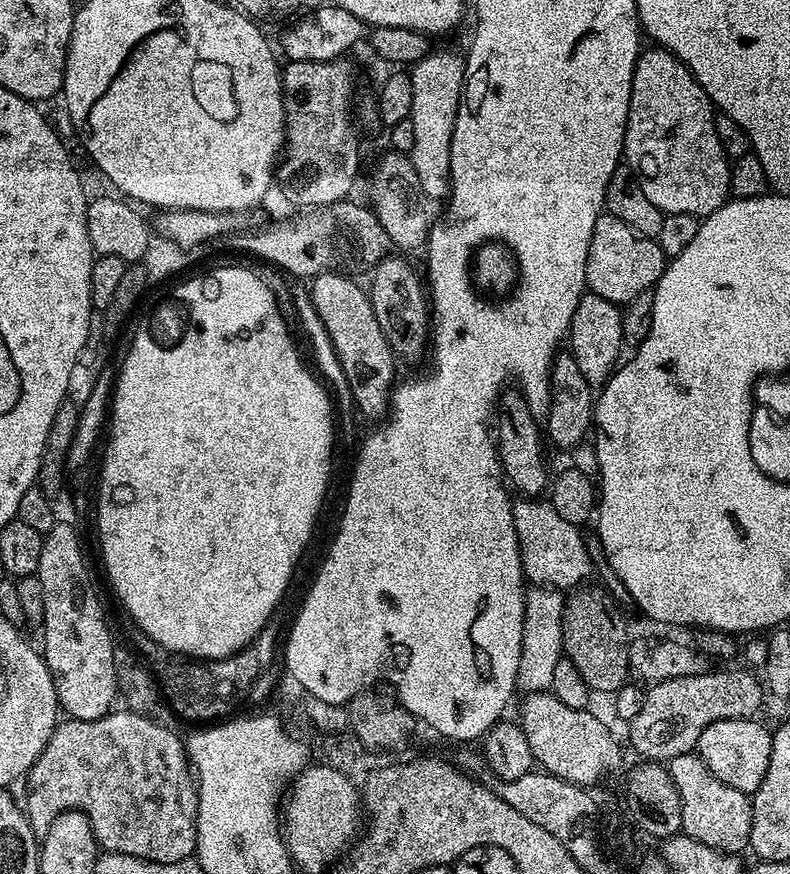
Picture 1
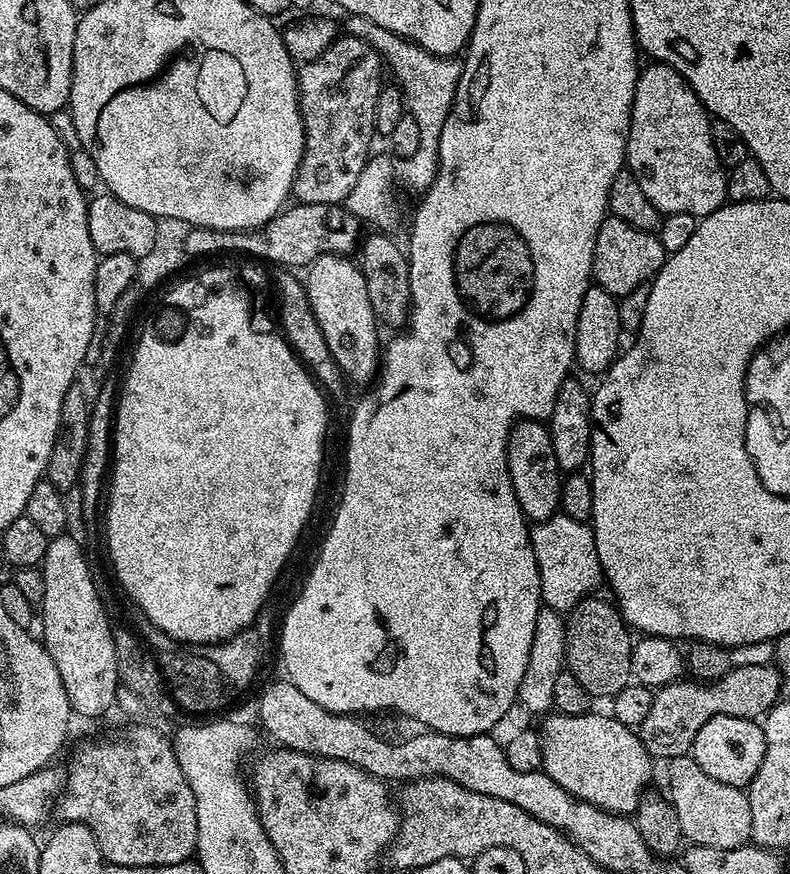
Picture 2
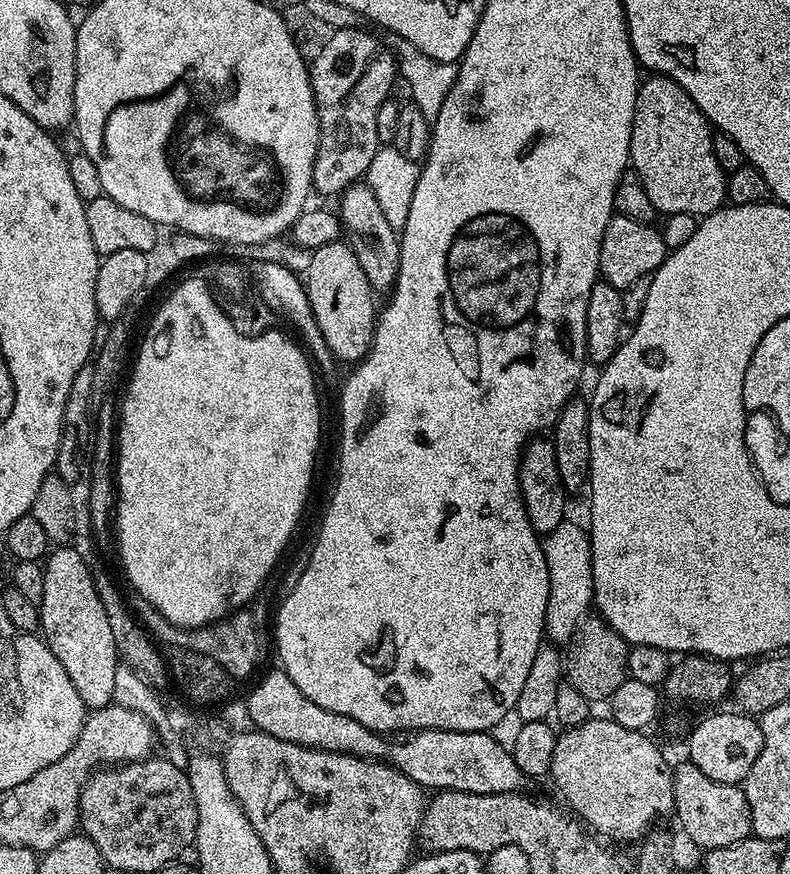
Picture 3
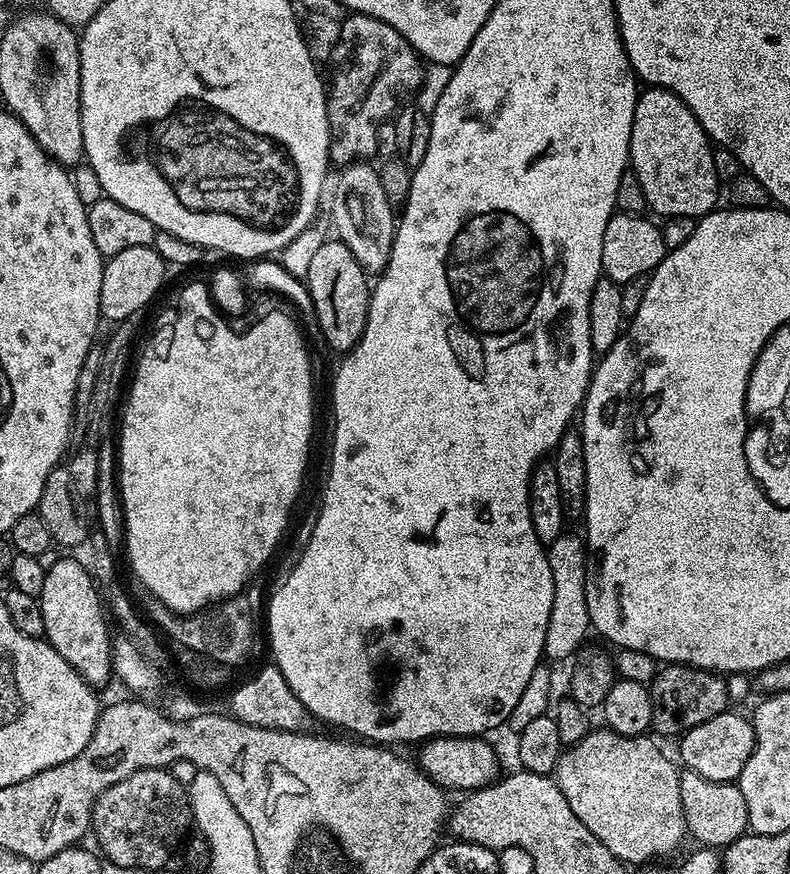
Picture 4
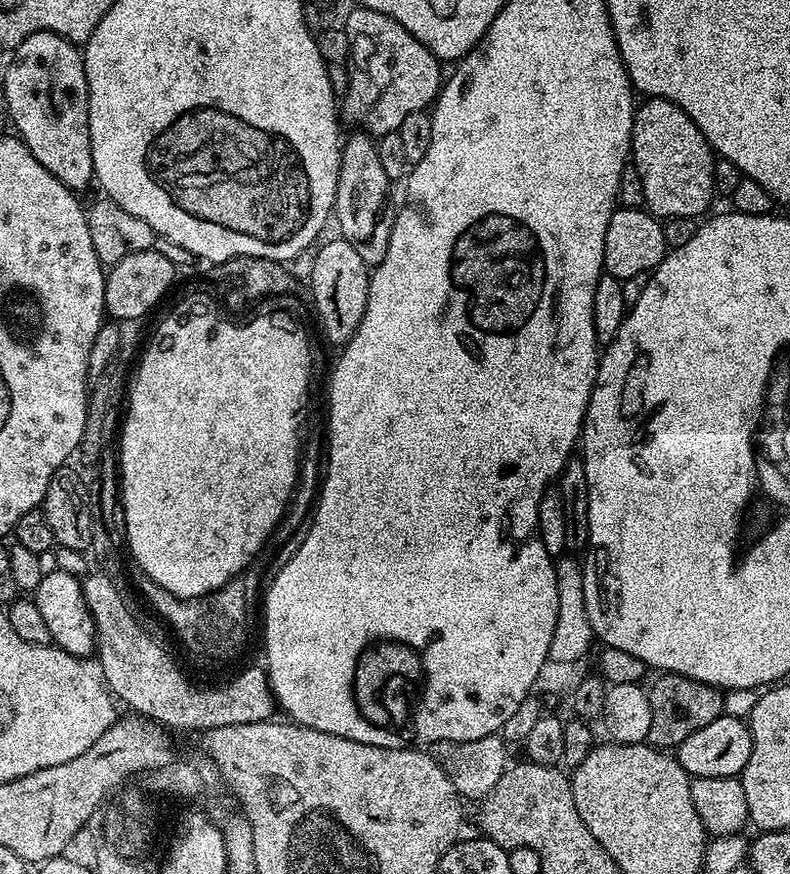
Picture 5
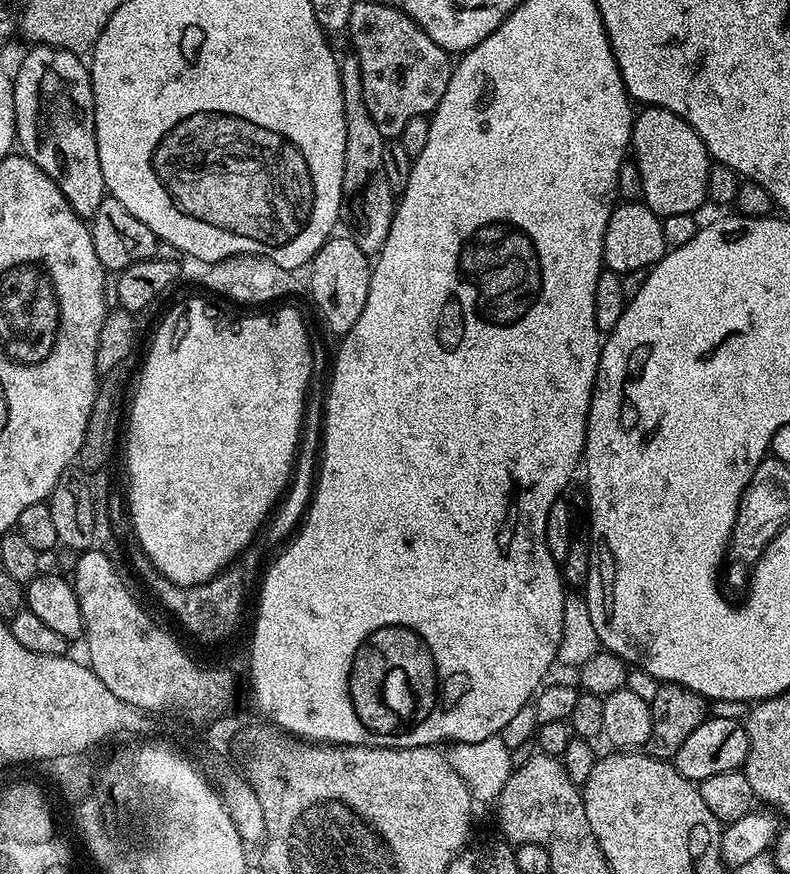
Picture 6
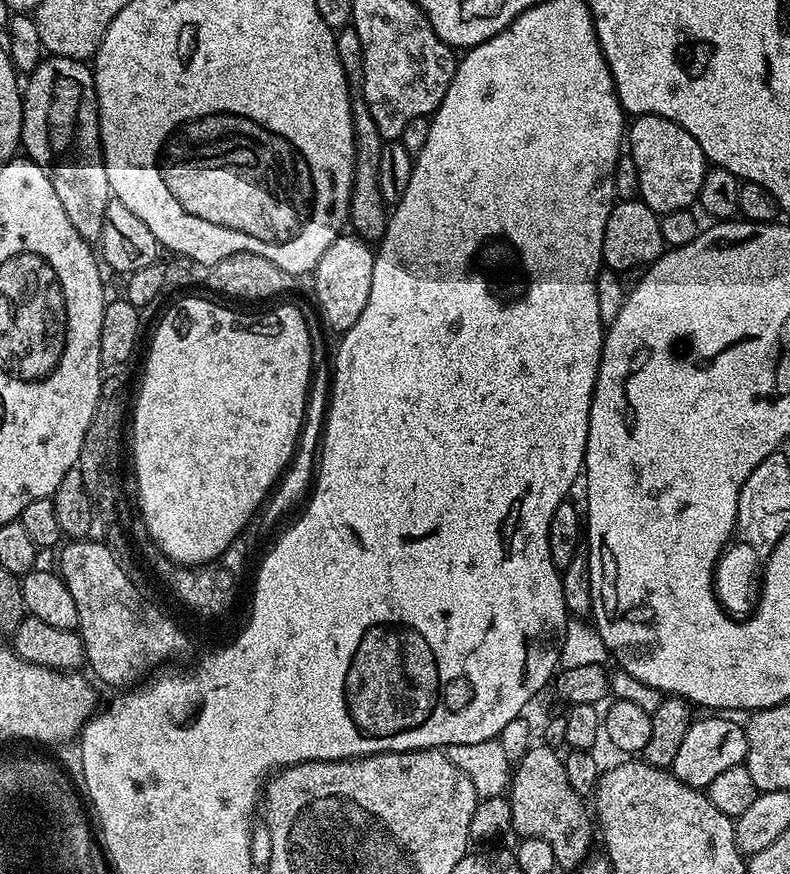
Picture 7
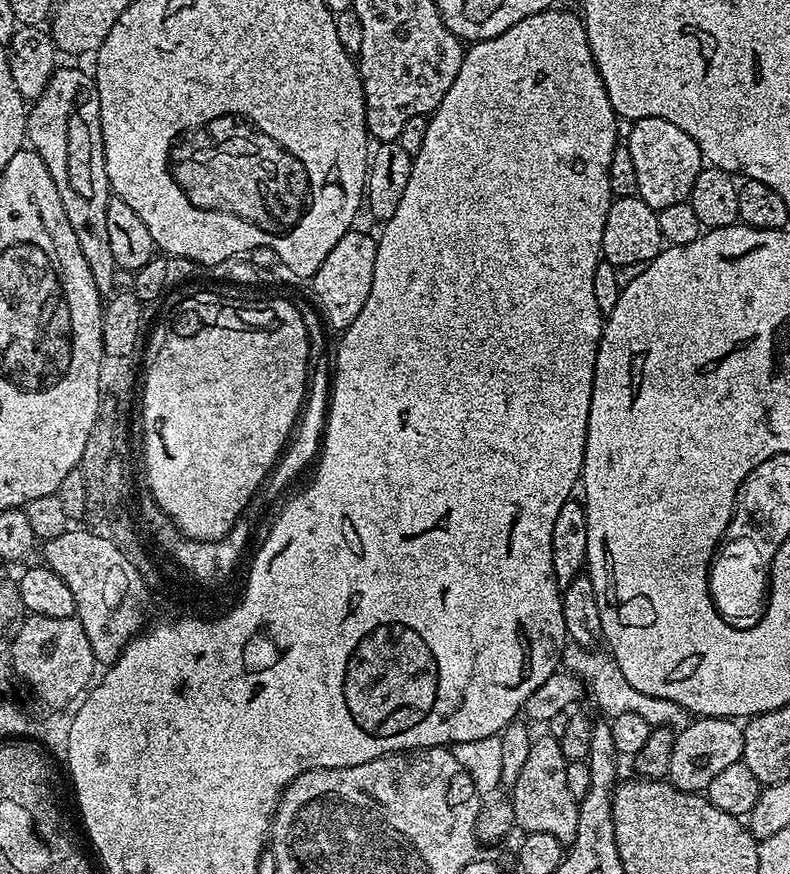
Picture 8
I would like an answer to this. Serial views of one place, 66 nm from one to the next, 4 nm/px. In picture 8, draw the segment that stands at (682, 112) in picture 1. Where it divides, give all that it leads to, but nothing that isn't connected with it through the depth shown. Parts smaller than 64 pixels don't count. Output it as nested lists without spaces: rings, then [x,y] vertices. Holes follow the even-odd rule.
[[[642,118],[631,125],[626,147],[630,150],[630,158],[634,158],[634,170],[638,173],[638,195],[646,202],[646,206],[657,210],[666,206],[674,206],[674,202],[688,199],[694,186],[694,178],[698,178],[702,167],[702,157],[694,138],[686,134],[686,130],[678,130],[674,122],[666,122],[666,118]]]

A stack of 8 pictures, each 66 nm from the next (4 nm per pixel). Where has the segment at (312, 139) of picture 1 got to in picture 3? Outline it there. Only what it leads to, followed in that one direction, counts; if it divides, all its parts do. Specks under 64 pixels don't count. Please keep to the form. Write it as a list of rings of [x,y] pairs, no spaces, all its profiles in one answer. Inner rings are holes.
[[[367,27],[362,28],[337,28],[331,33],[332,36],[320,48],[320,53],[310,60],[310,75],[312,78],[312,89],[314,90],[314,102],[316,103],[316,113],[318,114],[318,126],[320,127],[320,145],[318,146],[318,154],[314,162],[314,170],[312,171],[312,187],[317,193],[321,192],[324,196],[339,197],[340,193],[357,183],[361,178],[367,177],[368,169],[377,163],[376,151],[382,148],[380,139],[378,138],[378,110],[393,95],[392,83],[397,83],[398,73],[396,71],[396,58],[379,35],[368,32]]]

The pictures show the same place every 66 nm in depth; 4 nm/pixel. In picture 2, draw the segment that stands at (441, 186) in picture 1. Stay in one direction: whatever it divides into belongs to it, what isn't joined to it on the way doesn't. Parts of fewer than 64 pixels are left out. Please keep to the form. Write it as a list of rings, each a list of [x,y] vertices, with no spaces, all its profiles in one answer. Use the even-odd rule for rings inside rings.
[[[347,13],[343,17],[342,28],[347,35],[366,42],[374,51],[379,54],[385,65],[392,67],[396,75],[395,83],[404,94],[407,115],[418,122],[420,131],[420,149],[418,154],[407,158],[397,159],[396,168],[375,168],[369,166],[358,174],[358,182],[354,182],[354,190],[350,190],[346,207],[365,225],[373,224],[371,227],[376,230],[392,230],[399,222],[400,208],[396,205],[396,196],[392,193],[392,180],[413,188],[416,194],[423,194],[434,182],[440,155],[438,146],[442,138],[442,126],[448,117],[448,111],[452,109],[454,94],[458,90],[460,81],[460,70],[462,67],[459,59],[450,56],[439,56],[430,54],[422,46],[418,46],[413,40],[407,40],[404,36],[394,34],[386,30],[386,26],[378,26],[378,22],[370,22],[370,18],[362,18],[362,14]]]

